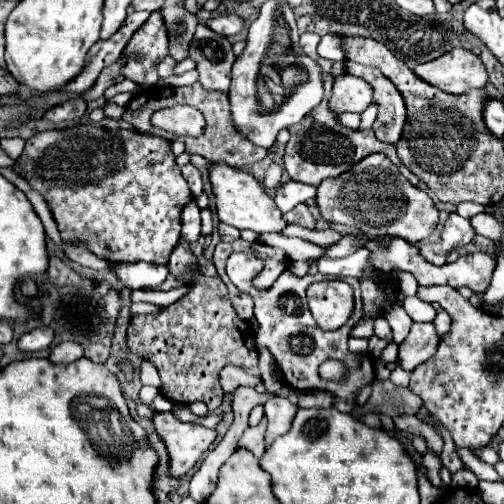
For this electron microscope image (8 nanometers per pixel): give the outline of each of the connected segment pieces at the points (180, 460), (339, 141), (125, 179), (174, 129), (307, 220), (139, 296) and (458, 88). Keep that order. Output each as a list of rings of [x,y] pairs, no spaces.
[[[158,412],[152,424],[166,444],[172,478],[182,478],[202,458],[206,448],[216,438],[216,430],[190,422],[184,424],[174,418],[172,412]]]
[[[306,32],[302,34],[300,38],[300,46],[304,50],[304,54],[312,56],[318,60],[318,64],[322,66],[322,76],[324,76],[324,88],[326,88],[326,94],[324,94],[324,100],[308,114],[304,116],[304,120],[300,120],[298,124],[294,124],[290,128],[290,140],[286,144],[286,152],[284,152],[284,168],[286,172],[290,174],[292,180],[296,182],[304,182],[304,184],[314,184],[318,186],[324,178],[330,178],[330,176],[338,176],[340,172],[346,172],[350,170],[358,160],[362,160],[364,156],[372,154],[372,152],[384,152],[394,164],[398,164],[400,172],[414,184],[418,186],[418,176],[412,174],[408,168],[404,168],[404,164],[400,164],[400,158],[396,156],[396,146],[394,144],[384,144],[380,140],[376,140],[374,132],[372,130],[352,130],[352,128],[346,128],[340,124],[340,118],[338,114],[330,112],[328,108],[328,100],[330,100],[330,94],[332,94],[332,84],[334,84],[334,76],[330,74],[332,70],[332,60],[324,60],[322,56],[318,56],[316,52],[316,46],[320,42],[320,36],[312,34],[312,32]]]
[[[80,124],[74,128],[34,134],[26,140],[26,148],[12,170],[22,176],[34,190],[38,190],[50,204],[50,212],[62,240],[86,244],[90,252],[112,264],[166,264],[170,252],[180,240],[182,206],[192,198],[190,188],[174,162],[168,140],[142,132],[106,130],[96,124]]]
[[[175,105],[158,110],[152,114],[150,122],[166,132],[176,136],[192,136],[198,138],[204,134],[204,116],[196,108],[188,105]]]
[[[298,204],[290,212],[286,212],[284,220],[286,220],[286,224],[300,224],[300,226],[310,228],[310,230],[314,230],[314,226],[316,226],[316,220],[314,220],[314,216],[306,204]]]
[[[189,285],[175,288],[169,291],[134,290],[130,295],[131,302],[148,302],[158,306],[168,306],[178,301],[189,290]]]
[[[454,48],[436,60],[424,62],[414,72],[448,94],[464,94],[488,84],[488,72],[482,60],[464,48]]]

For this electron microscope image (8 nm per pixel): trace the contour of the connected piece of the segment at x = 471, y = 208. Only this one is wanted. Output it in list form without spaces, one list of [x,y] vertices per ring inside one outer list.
[[[462,202],[462,204],[458,204],[458,214],[460,216],[464,216],[464,218],[470,218],[472,214],[480,214],[480,212],[484,212],[486,210],[486,206],[482,206],[482,204],[472,204],[472,202]]]

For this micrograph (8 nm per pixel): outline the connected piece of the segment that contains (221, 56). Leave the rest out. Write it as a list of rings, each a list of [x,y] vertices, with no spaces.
[[[198,24],[188,56],[196,62],[196,70],[200,74],[198,82],[206,90],[228,92],[230,68],[236,56],[226,36],[212,32],[206,24]]]

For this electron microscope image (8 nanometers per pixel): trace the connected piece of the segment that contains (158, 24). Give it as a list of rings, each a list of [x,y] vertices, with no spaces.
[[[160,10],[152,12],[150,18],[136,30],[136,34],[132,36],[132,40],[128,42],[124,54],[128,56],[128,64],[126,68],[122,70],[122,74],[130,80],[134,80],[136,84],[144,86],[144,88],[150,88],[150,86],[156,86],[158,84],[158,64],[162,58],[168,56],[168,32],[164,32],[164,20],[160,20]]]

